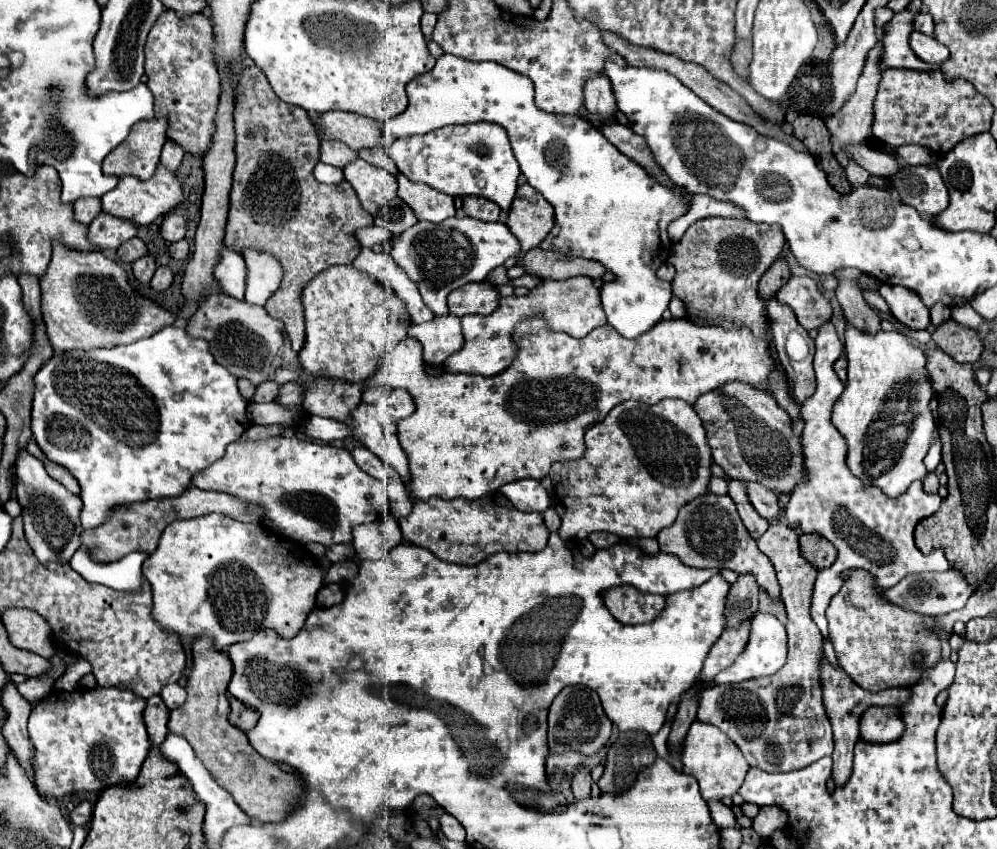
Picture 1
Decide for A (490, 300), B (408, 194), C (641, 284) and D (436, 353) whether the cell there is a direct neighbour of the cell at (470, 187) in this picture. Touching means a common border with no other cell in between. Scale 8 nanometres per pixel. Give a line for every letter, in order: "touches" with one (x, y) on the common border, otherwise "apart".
A: apart
B: touches (426, 185)
C: touches (469, 123)
D: apart

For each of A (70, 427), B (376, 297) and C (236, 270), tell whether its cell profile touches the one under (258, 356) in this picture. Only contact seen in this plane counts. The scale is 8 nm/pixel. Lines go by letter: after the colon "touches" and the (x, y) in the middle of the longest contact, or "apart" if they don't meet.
A: touches (211, 352)
B: touches (300, 373)
C: touches (233, 297)

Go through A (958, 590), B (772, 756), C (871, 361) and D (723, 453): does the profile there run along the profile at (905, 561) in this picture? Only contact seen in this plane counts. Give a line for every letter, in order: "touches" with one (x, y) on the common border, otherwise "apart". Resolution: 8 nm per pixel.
A: touches (924, 572)
B: touches (809, 608)
C: touches (847, 451)
D: touches (803, 467)

